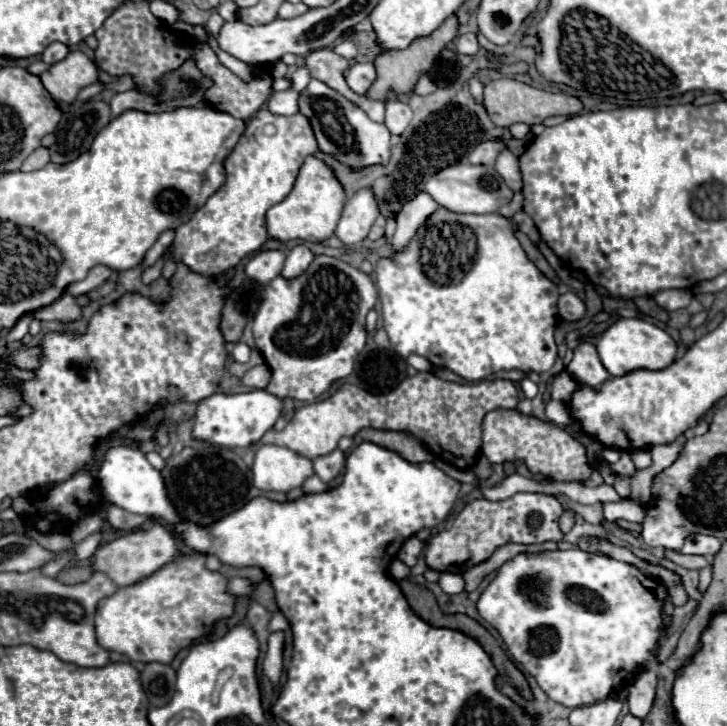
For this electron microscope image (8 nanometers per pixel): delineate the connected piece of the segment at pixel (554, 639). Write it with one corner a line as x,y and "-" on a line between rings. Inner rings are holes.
558,549
558,551
542,551
542,553
520,553
514,559
506,561
500,567
498,575
494,577
494,581
480,595
478,613
484,621
488,621
502,635
502,639
504,639
508,651
512,653
512,657
536,679
536,683
548,693
548,697
566,705
566,707
570,707
570,709
574,709
574,707
584,707
584,705
592,705
592,703
608,699
614,691
628,687
642,667
648,667
650,663
656,663
660,641
666,635
666,625
664,625
664,619
662,619
662,607
664,607
666,597
668,597
668,587
662,581
656,583
656,579
646,577
638,567
634,567
630,563
616,561
616,559
604,557
604,555
586,553
582,549
566,549
566,551
-
526,577
538,577
538,583
540,583
542,591
540,593
530,593
530,591
520,589
520,581
526,579

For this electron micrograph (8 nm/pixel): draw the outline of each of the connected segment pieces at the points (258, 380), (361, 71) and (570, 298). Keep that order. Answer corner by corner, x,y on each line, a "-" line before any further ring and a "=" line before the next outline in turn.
256,365
252,367
244,377
242,377
242,385
246,385
248,389
264,389
268,385
272,377
272,371
268,371
268,365
=
356,63
346,71
346,83
360,95
366,95
372,81
376,79
376,71
372,63
=
572,293
560,295
558,309
560,309
560,317
566,319
566,321
578,321
584,315
584,303

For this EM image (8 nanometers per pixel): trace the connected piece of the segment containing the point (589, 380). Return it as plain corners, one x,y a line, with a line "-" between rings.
582,341
576,349
574,349
574,357
568,363
566,371
570,375
574,375
578,381
582,381
584,385
590,385
594,389
600,387
600,383
604,383
610,375
604,369
604,365
600,363
600,357
596,353
596,347
588,341

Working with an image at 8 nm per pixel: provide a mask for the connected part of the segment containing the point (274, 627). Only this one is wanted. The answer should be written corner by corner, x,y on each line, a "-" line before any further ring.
276,611
276,613
272,615
270,623
268,623
268,629
270,629
272,633
274,633
274,631
288,631
288,629
290,629
290,625
288,625
286,617
284,617
280,611

